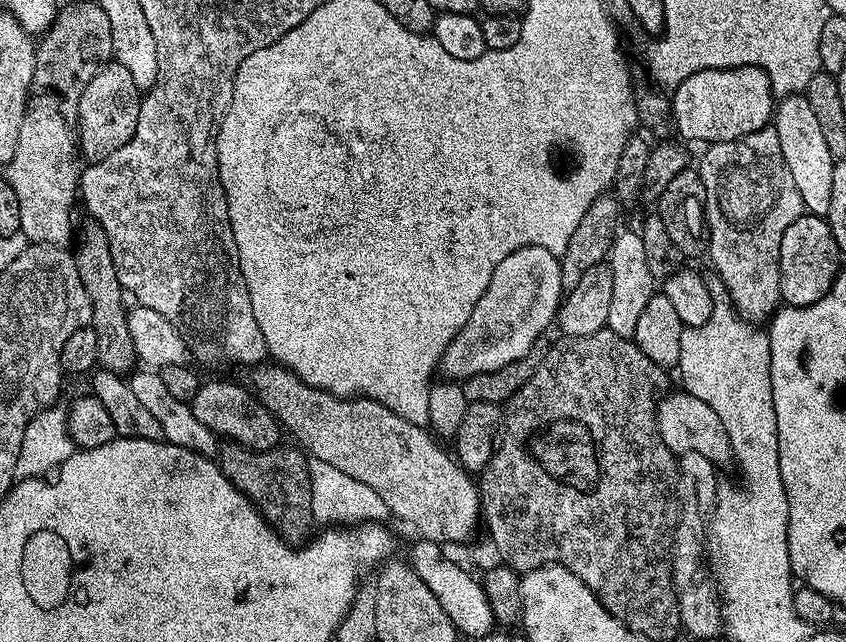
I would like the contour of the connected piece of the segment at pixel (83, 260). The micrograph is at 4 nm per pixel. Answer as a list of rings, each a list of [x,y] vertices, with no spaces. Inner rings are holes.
[[[95,222],[79,225],[78,235],[75,237],[74,255],[78,266],[78,278],[86,286],[86,294],[90,298],[92,323],[90,327],[94,334],[98,334],[97,365],[103,371],[113,372],[127,377],[132,367],[137,367],[134,342],[130,342],[130,326],[128,325],[129,309],[124,308],[126,293],[118,282],[118,270],[114,270],[114,258],[110,254],[110,242],[106,238],[106,230]],[[80,236],[80,237],[79,237]]]

